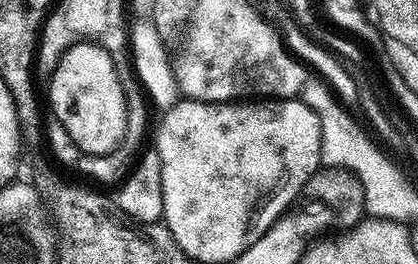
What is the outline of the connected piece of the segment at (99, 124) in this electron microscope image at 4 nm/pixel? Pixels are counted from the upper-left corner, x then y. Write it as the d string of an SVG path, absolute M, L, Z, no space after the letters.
M82 40L67 47L48 79L49 106L85 156L108 156L126 141L127 104L119 76L104 46Z

